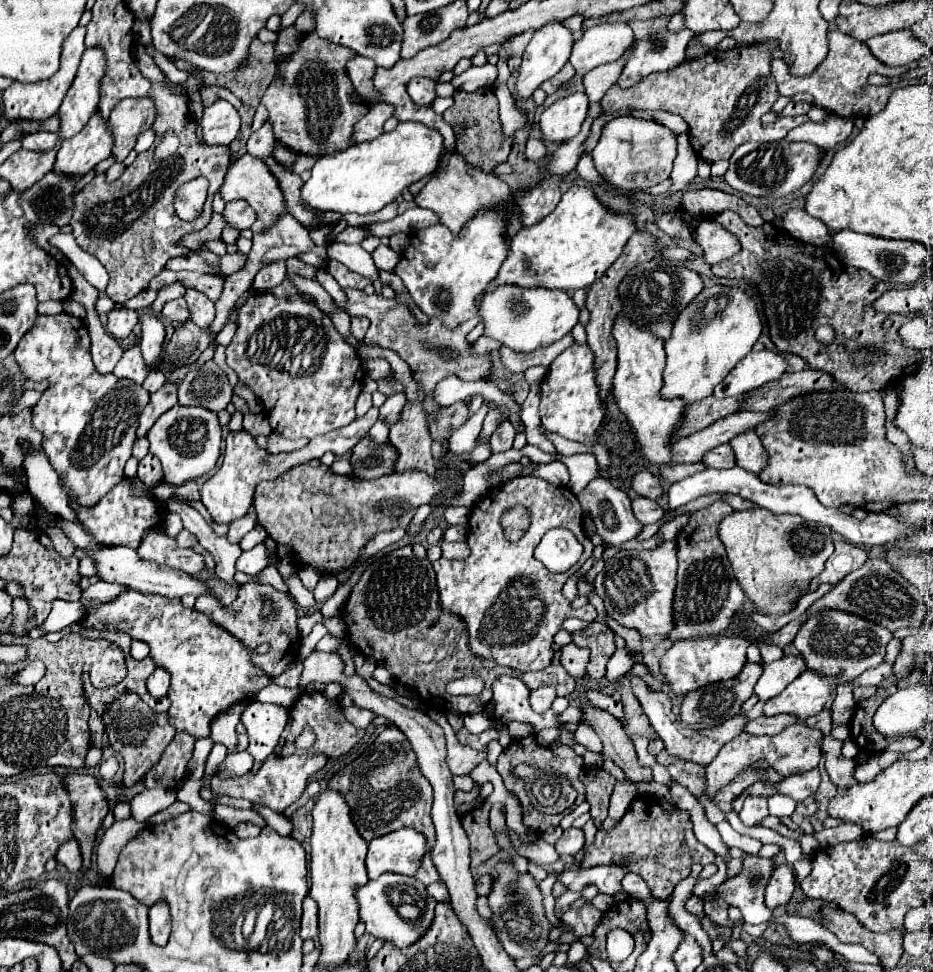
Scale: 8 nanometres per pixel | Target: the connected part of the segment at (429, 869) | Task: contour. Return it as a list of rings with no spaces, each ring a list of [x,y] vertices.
[[[426,854],[426,856],[422,858],[422,862],[420,862],[418,872],[416,872],[414,878],[418,878],[422,884],[432,884],[432,882],[438,882],[438,880],[440,880],[440,878],[438,878],[438,872],[434,870],[434,864],[430,862],[430,854]]]

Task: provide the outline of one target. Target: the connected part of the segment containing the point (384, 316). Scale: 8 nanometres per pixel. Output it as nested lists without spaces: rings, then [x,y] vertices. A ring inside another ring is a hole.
[[[344,290],[344,292],[348,294],[346,312],[350,316],[366,316],[372,322],[366,332],[366,344],[378,344],[382,348],[390,348],[398,352],[408,362],[408,366],[416,372],[416,378],[424,384],[426,394],[432,394],[436,382],[444,380],[450,374],[456,374],[462,380],[488,378],[488,368],[490,368],[488,356],[470,354],[470,346],[466,344],[466,334],[476,326],[478,316],[454,330],[446,330],[436,318],[432,318],[426,326],[418,326],[418,322],[410,314],[410,308],[398,304],[396,300],[386,300],[378,294],[368,296],[362,290]]]

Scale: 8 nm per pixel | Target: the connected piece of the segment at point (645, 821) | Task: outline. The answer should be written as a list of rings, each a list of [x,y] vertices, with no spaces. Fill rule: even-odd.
[[[638,796],[630,802],[620,824],[608,832],[596,834],[594,844],[588,848],[582,868],[596,864],[626,866],[628,872],[640,874],[654,896],[670,896],[674,886],[690,874],[694,862],[710,864],[714,852],[700,844],[694,836],[690,814],[682,808],[664,808],[654,796]]]

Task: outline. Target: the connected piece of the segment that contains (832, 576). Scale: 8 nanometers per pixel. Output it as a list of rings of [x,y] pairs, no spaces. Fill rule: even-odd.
[[[836,540],[834,542],[834,554],[828,558],[826,570],[810,582],[808,592],[814,592],[824,582],[828,582],[828,584],[840,582],[846,574],[860,568],[866,560],[868,560],[868,554],[864,548],[854,546],[850,542],[844,542],[844,540]]]

